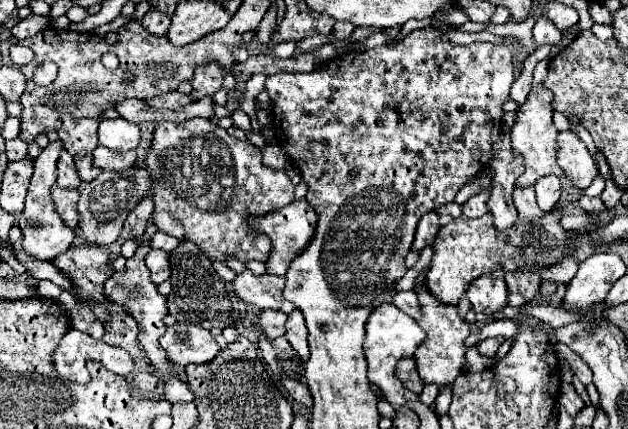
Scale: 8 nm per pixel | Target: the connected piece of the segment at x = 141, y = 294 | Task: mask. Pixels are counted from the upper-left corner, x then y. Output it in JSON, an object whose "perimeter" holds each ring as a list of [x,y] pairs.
{"perimeter":[[[144,233],[142,239],[136,239],[136,243],[138,243],[136,255],[128,259],[126,269],[120,271],[120,273],[114,273],[104,283],[104,297],[110,301],[110,305],[124,307],[130,313],[130,317],[136,319],[138,329],[140,329],[140,335],[138,335],[140,345],[142,345],[142,349],[146,351],[148,359],[152,361],[152,365],[156,367],[160,373],[160,377],[162,377],[162,387],[164,387],[166,399],[170,403],[192,403],[194,401],[194,393],[190,391],[190,387],[188,387],[186,381],[180,381],[180,377],[176,373],[173,373],[172,365],[166,357],[166,351],[162,351],[162,347],[158,343],[158,339],[166,331],[164,317],[168,315],[168,311],[166,311],[166,297],[158,293],[158,287],[154,283],[150,283],[150,273],[146,271],[146,265],[144,265],[144,257],[150,251],[150,237],[148,237],[148,233]]]}

